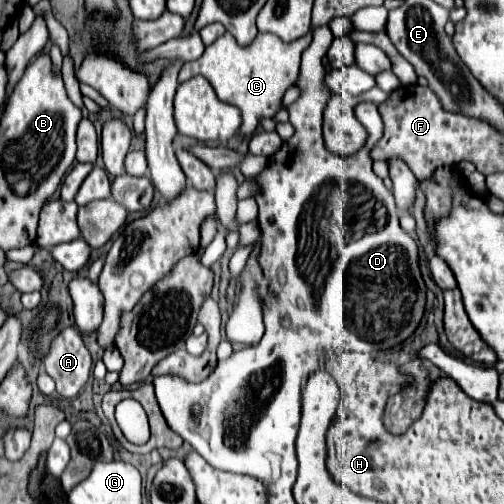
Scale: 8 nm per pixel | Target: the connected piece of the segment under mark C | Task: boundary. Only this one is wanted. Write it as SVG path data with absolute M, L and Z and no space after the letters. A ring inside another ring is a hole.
M225 32L211 46L205 48L201 58L183 64L179 72L179 84L199 74L205 76L219 100L233 104L241 110L241 126L235 136L243 140L245 136L251 136L257 130L263 118L273 118L281 110L281 100L285 90L295 86L299 80L301 54L309 44L311 44L311 34L291 44L283 44L283 40L271 34L257 34L251 44L239 46L235 38L229 32Z

